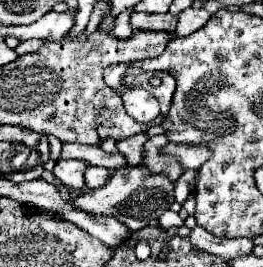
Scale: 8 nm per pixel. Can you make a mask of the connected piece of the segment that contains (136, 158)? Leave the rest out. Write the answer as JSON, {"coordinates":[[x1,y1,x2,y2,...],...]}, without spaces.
{"coordinates":[[137,134,137,136,131,136,127,140,117,142,119,152,127,158,127,164,131,164,131,166,143,164,143,152,145,152,143,146,145,146,147,140,149,140,147,134]]}

